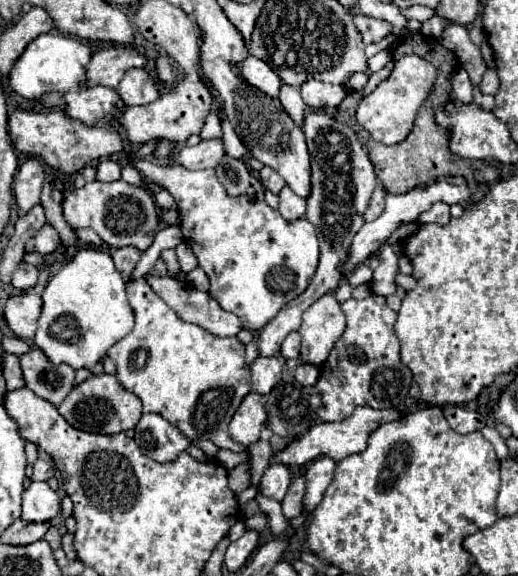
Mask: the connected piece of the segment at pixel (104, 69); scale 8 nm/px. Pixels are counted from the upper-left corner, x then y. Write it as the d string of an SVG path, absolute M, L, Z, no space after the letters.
M113 45L109 49L97 51L89 65L85 67L85 83L83 87L111 87L115 89L121 81L121 77L125 75L127 69L131 67L143 67L145 65L145 57L139 49L135 49L133 45Z

